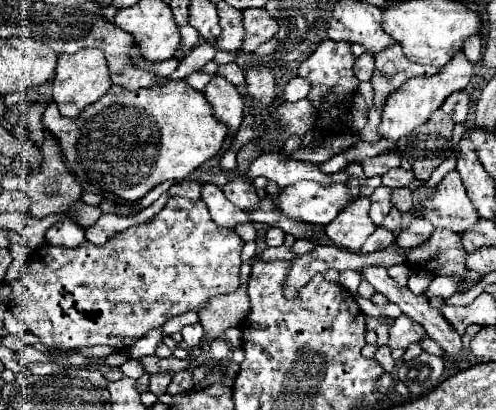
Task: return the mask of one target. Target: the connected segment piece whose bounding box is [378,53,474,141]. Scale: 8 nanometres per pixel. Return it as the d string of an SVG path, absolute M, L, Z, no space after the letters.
M456 53L448 65L444 65L436 75L430 77L412 77L410 81L406 81L406 85L402 85L402 89L390 93L390 97L386 99L386 109L382 109L382 123L378 127L380 135L392 141L398 141L400 137L408 135L410 131L414 131L416 127L420 127L422 123L428 121L430 113L440 109L440 105L444 103L444 99L454 93L454 91L462 91L470 77L472 77L472 63L466 59L464 53Z

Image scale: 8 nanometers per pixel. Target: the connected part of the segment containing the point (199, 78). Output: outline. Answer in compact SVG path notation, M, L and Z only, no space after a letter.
M192 73L192 75L188 75L184 81L186 81L190 87L194 87L194 89L202 91L202 89L206 87L206 83L210 81L210 77L212 77L212 75L204 75L204 73Z

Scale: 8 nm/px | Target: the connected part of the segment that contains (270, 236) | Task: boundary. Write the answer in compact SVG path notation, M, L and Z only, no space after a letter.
M270 227L268 233L266 233L266 243L268 243L270 247L280 247L280 245L284 245L284 233L282 233L282 229Z

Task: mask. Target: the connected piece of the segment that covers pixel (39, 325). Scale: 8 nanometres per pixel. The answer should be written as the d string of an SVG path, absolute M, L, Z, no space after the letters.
M170 197L168 203L164 205L164 209L154 215L150 221L142 223L142 225L134 225L128 227L126 231L120 231L119 234L108 240L103 245L94 245L90 241L84 241L80 247L56 247L56 245L40 245L38 249L30 251L28 261L26 261L26 271L22 273L22 277L18 281L12 283L12 297L8 301L8 309L16 315L16 319L28 329L32 331L46 347L60 347L60 349L76 349L76 347L86 347L86 345L110 345L116 351L128 349L130 345L134 345L140 337L146 335L148 329L152 327L162 327L170 317L176 317L180 313L186 311L198 311L210 297L222 295L222 293L232 293L236 291L236 287L240 285L240 253L242 253L244 241L236 235L234 229L222 229L220 225L214 225L214 221L210 219L210 213L206 209L206 203L202 199L198 201L190 201L184 197Z

